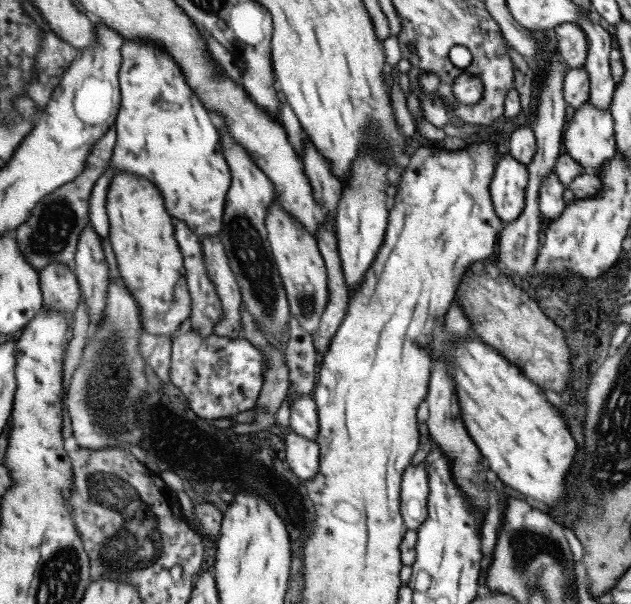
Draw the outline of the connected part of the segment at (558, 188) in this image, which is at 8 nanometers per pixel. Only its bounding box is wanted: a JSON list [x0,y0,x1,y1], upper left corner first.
[538,170,566,221]

